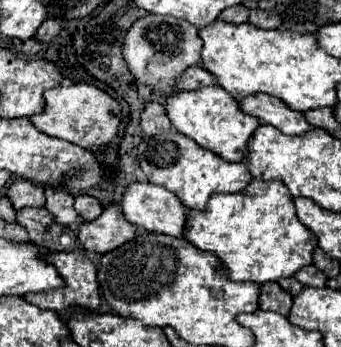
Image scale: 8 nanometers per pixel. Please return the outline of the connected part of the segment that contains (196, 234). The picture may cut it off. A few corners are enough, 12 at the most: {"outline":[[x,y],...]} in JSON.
{"outline":[[280,180],[214,194],[184,234],[236,282],[312,264],[316,234]]}

